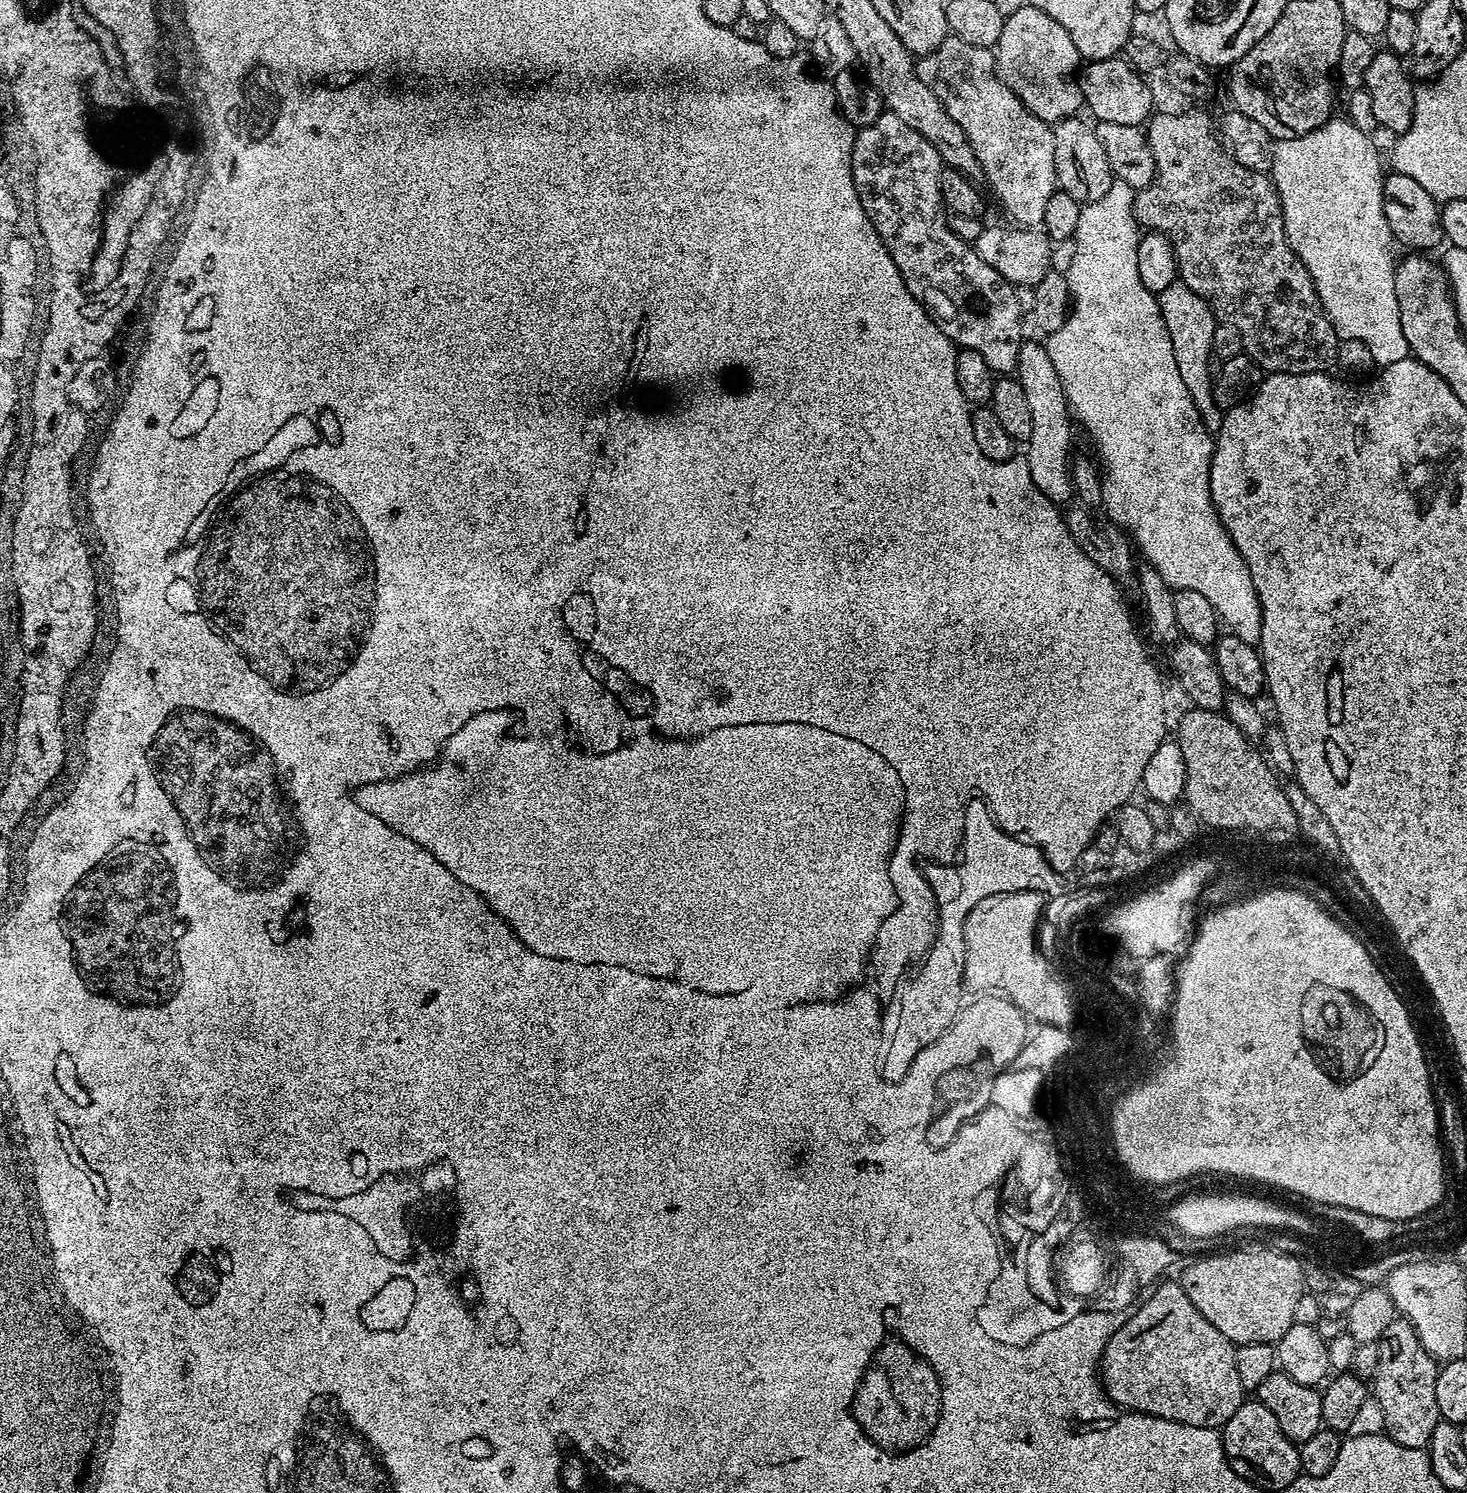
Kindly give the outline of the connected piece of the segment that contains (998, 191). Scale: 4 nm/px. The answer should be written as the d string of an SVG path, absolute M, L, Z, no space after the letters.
M949 35L942 46L938 46L938 50L916 60L916 73L918 78L922 78L922 82L932 87L938 102L946 106L950 118L954 118L954 122L962 126L980 163L983 179L988 179L993 194L1016 219L1013 221L1017 225L1033 229L1043 225L1046 202L1050 202L1050 194L1058 191L1054 170L1054 134L1047 122L1035 116L1014 94L1014 90L1006 86L1006 82L996 71L993 49L970 46L970 42L962 42L957 36Z

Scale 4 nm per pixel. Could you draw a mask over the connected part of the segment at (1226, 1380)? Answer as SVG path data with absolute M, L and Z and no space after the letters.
M1172 1282L1172 1284L1162 1285L1136 1313L1133 1311L1129 1315L1128 1321L1112 1335L1110 1342L1106 1342L1104 1355L1100 1358L1098 1375L1104 1395L1112 1401L1117 1409L1130 1412L1144 1412L1147 1416L1157 1416L1158 1418L1173 1420L1174 1422L1182 1422L1186 1426L1202 1426L1203 1428L1220 1430L1233 1416L1234 1410L1238 1410L1238 1406L1244 1403L1246 1399L1246 1390L1242 1386L1242 1381L1238 1379L1238 1365L1234 1363L1236 1349L1237 1345L1228 1340L1226 1334L1222 1334L1222 1330L1218 1330L1218 1326L1214 1326L1214 1322L1202 1318L1202 1310L1198 1310L1198 1306L1194 1306L1194 1302L1190 1302L1190 1298L1186 1295L1183 1288L1180 1287L1179 1283Z

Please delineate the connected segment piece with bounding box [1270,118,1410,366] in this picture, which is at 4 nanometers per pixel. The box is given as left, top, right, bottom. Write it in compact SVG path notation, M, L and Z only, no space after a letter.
M1329 118L1321 128L1310 130L1310 134L1302 134L1293 140L1279 141L1272 150L1270 179L1274 187L1276 187L1277 194L1280 196L1280 205L1284 215L1284 229L1288 235L1290 246L1296 252L1297 258L1306 266L1306 270L1316 287L1320 304L1324 308L1324 313L1330 318L1336 335L1340 337L1341 341L1346 339L1360 340L1370 350L1376 366L1402 362L1409 359L1410 353L1406 342L1406 334L1402 334L1402 318L1398 314L1398 294L1394 290L1397 261L1395 259L1392 260L1394 241L1390 230L1390 222L1386 222L1386 214L1384 213L1384 178L1386 169L1380 165L1380 152L1376 149L1375 142L1372 141L1373 137L1367 132L1358 130L1358 126L1354 126L1351 120L1347 118L1336 119Z

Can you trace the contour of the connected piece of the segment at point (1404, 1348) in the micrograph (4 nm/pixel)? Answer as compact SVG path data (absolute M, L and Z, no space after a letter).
M1397 1318L1386 1326L1377 1343L1377 1372L1370 1379L1371 1395L1382 1406L1384 1432L1387 1439L1402 1446L1427 1449L1434 1428L1440 1423L1438 1397L1434 1395L1434 1382L1438 1382L1440 1369L1436 1357L1422 1346L1414 1326L1408 1320Z

